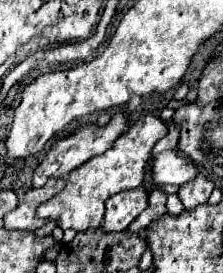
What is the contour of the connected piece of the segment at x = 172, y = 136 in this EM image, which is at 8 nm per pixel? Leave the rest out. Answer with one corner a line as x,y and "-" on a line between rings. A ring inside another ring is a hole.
169,121
167,123
167,127
169,127
169,133
153,147
153,155
157,155
157,153
161,153
161,151
165,151
165,149
177,149
177,141
179,141
179,127
173,123
173,121

